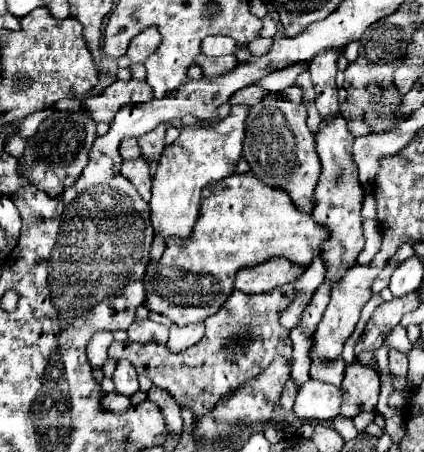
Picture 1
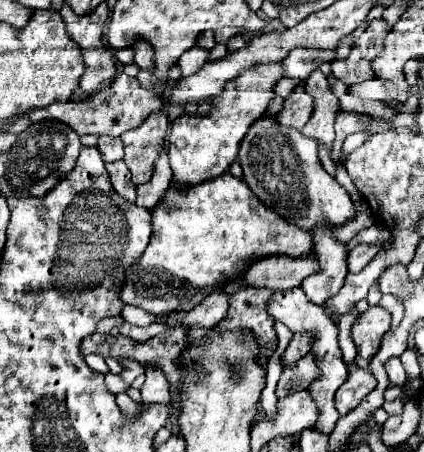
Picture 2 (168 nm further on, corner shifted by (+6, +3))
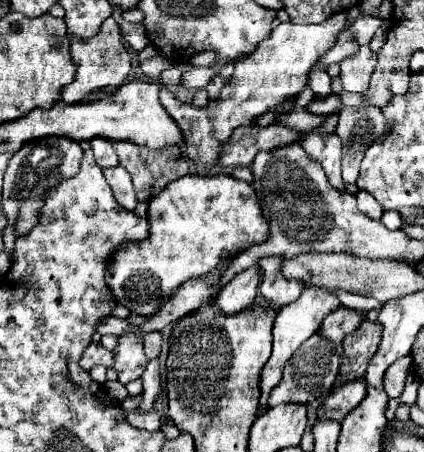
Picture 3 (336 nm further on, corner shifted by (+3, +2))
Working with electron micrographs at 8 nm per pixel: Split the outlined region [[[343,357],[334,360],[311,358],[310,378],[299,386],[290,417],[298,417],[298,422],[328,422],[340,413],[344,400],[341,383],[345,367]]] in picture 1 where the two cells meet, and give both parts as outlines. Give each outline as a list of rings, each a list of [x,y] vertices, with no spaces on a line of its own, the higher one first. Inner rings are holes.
[[[313,356],[310,364],[310,378],[323,383],[331,383],[335,387],[341,387],[346,367],[344,360],[341,356],[334,360],[322,360]]]
[[[308,378],[299,386],[290,417],[298,417],[298,422],[308,420],[326,423],[338,416],[343,400],[344,390],[341,387]]]

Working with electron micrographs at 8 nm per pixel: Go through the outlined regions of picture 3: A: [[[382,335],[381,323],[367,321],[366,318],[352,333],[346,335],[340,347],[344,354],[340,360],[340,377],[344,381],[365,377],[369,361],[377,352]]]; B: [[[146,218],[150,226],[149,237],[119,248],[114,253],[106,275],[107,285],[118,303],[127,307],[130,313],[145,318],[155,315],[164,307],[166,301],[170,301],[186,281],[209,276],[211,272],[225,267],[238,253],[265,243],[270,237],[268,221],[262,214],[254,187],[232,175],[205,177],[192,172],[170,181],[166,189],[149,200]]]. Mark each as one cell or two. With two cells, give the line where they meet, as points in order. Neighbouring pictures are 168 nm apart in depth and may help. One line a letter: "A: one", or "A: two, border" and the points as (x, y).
A: one
B: one

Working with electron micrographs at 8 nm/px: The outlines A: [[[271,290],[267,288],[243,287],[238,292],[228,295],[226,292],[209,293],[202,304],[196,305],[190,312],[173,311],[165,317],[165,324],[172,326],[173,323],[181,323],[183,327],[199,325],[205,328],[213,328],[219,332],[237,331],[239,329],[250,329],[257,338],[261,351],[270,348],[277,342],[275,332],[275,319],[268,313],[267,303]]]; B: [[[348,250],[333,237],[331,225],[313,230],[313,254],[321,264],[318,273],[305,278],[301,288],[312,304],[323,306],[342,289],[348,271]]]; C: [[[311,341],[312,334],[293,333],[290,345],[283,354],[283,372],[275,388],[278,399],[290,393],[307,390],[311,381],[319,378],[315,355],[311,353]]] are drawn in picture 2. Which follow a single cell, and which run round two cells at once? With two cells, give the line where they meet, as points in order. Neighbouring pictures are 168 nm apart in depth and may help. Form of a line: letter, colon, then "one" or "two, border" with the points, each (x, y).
A: two, border (230, 295), (225, 316), (214, 326)
B: one
C: two, border (310, 352), (306, 352), (291, 365), (283, 366)

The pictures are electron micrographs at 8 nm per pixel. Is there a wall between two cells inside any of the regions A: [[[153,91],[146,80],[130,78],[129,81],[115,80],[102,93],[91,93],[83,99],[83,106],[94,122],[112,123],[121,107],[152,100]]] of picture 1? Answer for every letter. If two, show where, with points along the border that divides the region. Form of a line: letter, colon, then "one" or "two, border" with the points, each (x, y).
A: one

